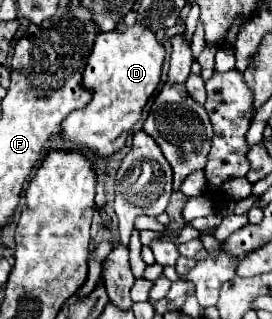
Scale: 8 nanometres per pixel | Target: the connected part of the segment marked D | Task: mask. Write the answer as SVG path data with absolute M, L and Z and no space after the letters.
M120 20L120 26L116 26L116 32L100 32L96 36L92 54L88 58L88 66L84 70L84 86L92 92L92 100L84 108L70 112L68 118L62 122L62 136L68 142L80 148L94 148L100 156L112 156L124 146L128 132L140 120L148 98L156 92L160 84L160 74L164 64L164 46L156 40L156 34L150 28L144 28L140 22L126 26L124 20Z

